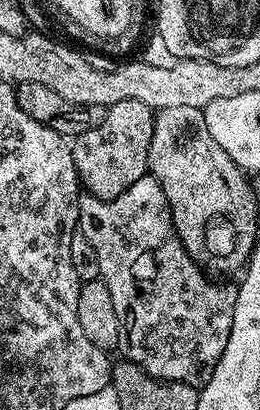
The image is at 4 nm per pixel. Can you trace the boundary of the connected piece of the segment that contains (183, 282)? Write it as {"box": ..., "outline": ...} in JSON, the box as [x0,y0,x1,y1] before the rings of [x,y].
{"box":[78,173,233,388],"outline":[[[150,173],[143,175],[141,181],[133,181],[133,185],[129,185],[129,189],[125,189],[125,193],[121,193],[121,197],[113,197],[112,199],[98,199],[86,193],[79,196],[79,225],[78,234],[85,237],[85,241],[89,241],[89,245],[93,245],[94,251],[97,253],[97,261],[101,265],[101,273],[99,278],[105,285],[109,285],[109,293],[113,297],[113,309],[117,309],[117,321],[119,322],[119,334],[121,336],[121,352],[122,358],[128,364],[136,363],[138,370],[145,375],[152,375],[155,379],[164,379],[166,383],[187,383],[190,387],[202,388],[204,383],[209,381],[211,370],[217,365],[217,361],[221,361],[221,353],[225,353],[225,345],[229,345],[229,333],[233,329],[233,295],[229,290],[226,291],[219,283],[210,283],[208,276],[191,260],[189,253],[181,245],[179,235],[175,232],[175,226],[171,220],[171,210],[169,209],[169,201],[165,197],[165,193],[161,189],[161,185]]]}

